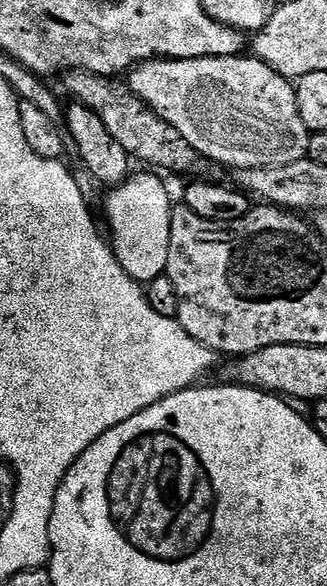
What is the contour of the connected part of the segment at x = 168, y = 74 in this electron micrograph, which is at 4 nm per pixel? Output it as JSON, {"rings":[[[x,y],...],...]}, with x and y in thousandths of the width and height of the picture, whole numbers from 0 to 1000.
{"rings":[[[780,94],[633,96],[630,99],[569,99],[566,102],[480,99],[453,102],[443,109],[422,109],[401,118],[388,125],[385,142],[440,179],[462,184],[468,191],[480,191],[508,208],[520,208],[520,215],[532,215],[532,222],[544,222],[544,229],[557,229],[557,235],[569,235],[569,242],[581,242],[590,256],[621,271],[627,266],[630,271],[651,273],[661,280],[688,280],[691,285],[709,287],[706,290],[731,290],[740,287],[847,287],[850,283],[875,283],[887,276],[927,273],[942,265],[942,234],[948,227],[936,208],[924,208],[924,201],[911,195],[911,174],[905,172],[905,154],[896,138],[884,137],[878,130],[841,123],[813,106],[786,102]]]}

